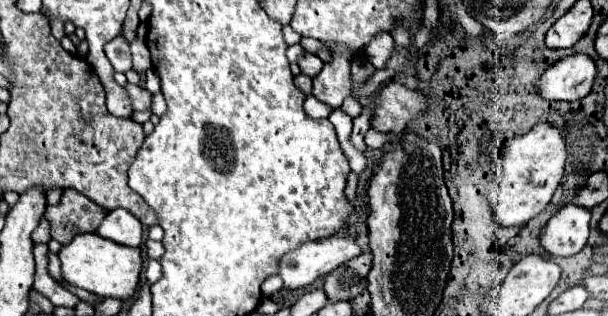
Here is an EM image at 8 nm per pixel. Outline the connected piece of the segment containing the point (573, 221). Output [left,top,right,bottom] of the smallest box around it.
[540,206,590,256]

